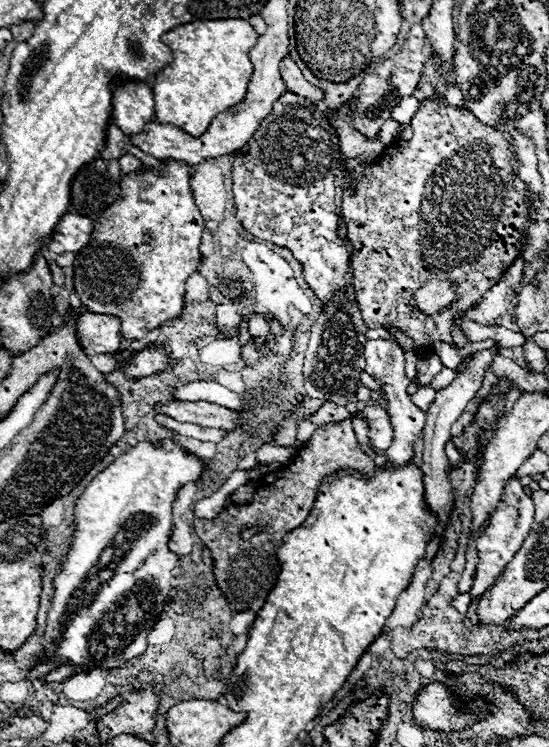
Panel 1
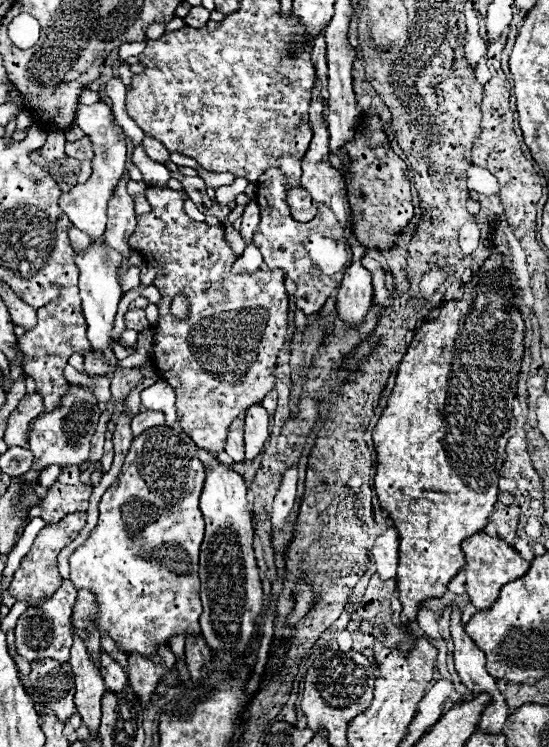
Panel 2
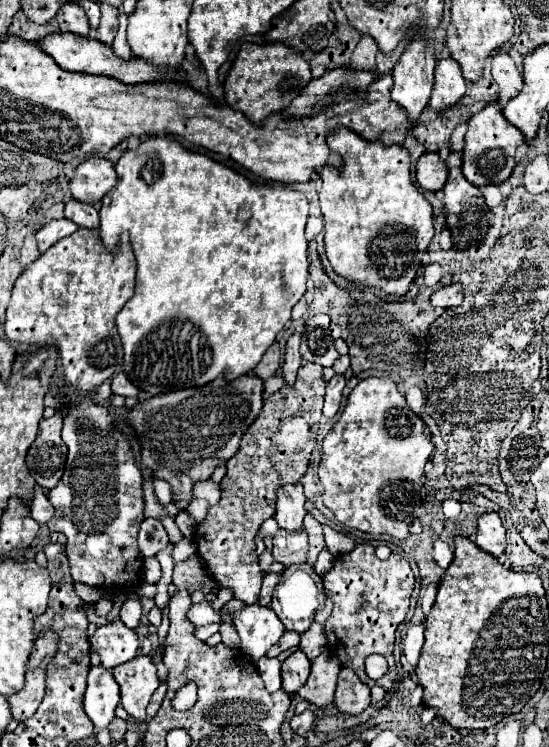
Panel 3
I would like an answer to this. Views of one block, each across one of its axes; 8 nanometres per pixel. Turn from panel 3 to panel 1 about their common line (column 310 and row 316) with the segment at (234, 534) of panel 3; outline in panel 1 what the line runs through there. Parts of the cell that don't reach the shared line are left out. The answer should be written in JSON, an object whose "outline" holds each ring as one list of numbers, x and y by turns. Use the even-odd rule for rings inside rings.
{"outline":[[444,100,420,104,410,126,414,130,412,140,408,140,408,142,396,140,390,146,386,146,384,152,380,152,376,164,366,170,366,176,360,180,356,194,350,196,350,192,344,192,340,212,342,212,342,220,346,222,346,238,354,248,350,252,350,272,352,272,352,286,356,290,364,322,370,328,382,328,386,324,392,324,398,330,402,330,408,338,414,340,414,346,420,350,420,354,430,354,432,342,440,340,440,342,450,344,452,336,450,336,450,332,444,332,444,328,440,328,440,320,428,320,428,316,420,316,420,312,416,312,416,304,412,304,412,292,416,292,416,288,420,288,420,284,424,284,424,280,448,280,448,284,456,284,456,288,460,288,460,310,468,312,476,302,482,300,482,294,488,292,494,284,498,284,502,274,514,264,518,250,522,246,520,238,522,238,524,230,528,228,528,206,524,202,526,184,516,176,518,160,516,160,516,154,512,152,512,140,508,134,496,132,494,128,480,124,480,120,476,120,476,116,472,116,472,112,468,112,464,108,462,110,450,108]]}

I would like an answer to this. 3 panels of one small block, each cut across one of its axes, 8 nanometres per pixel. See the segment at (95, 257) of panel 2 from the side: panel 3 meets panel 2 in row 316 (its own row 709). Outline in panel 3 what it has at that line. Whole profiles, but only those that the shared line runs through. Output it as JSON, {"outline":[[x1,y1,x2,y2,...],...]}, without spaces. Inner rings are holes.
{"outline":[[92,666,88,674,88,688,84,696,84,710,96,730,108,728,114,710,120,702,120,688,112,672,104,666]]}

